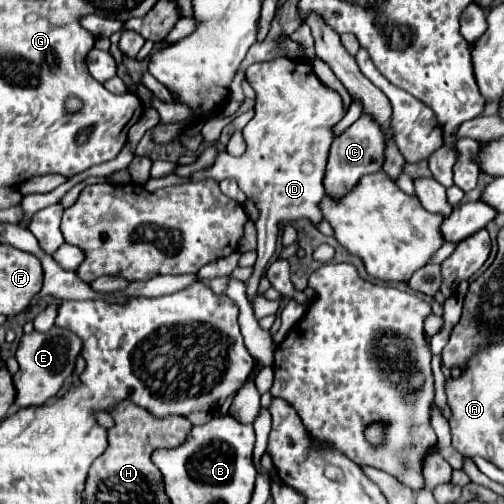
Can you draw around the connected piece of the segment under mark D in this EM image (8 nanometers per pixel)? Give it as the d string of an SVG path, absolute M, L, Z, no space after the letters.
M284 56L266 63L254 63L246 71L246 81L256 91L256 115L244 127L244 139L248 143L246 153L234 157L219 151L208 171L194 173L194 181L202 177L214 177L218 181L236 177L238 187L260 209L260 219L256 221L258 261L246 281L246 297L252 303L258 295L258 283L276 251L274 239L278 235L278 223L298 217L310 219L312 225L322 221L322 173L326 169L330 141L334 139L332 127L344 117L344 109L340 95L316 79L310 63L300 61L294 65L294 61Z

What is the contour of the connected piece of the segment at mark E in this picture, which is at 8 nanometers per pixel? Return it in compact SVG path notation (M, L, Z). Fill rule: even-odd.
M52 327L46 333L34 331L30 335L24 335L20 339L18 351L16 351L16 359L18 359L18 373L14 375L14 385L16 385L16 405L18 407L36 407L36 405L44 405L48 399L52 399L60 387L68 381L70 373L74 371L76 365L76 357L82 351L82 339L62 327Z

